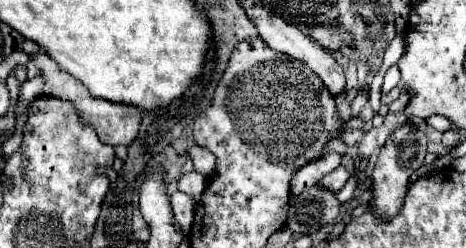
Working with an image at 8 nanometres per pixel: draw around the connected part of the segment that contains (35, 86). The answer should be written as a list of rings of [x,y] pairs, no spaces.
[[[41,75],[32,80],[26,80],[21,87],[18,104],[31,103],[35,98],[43,94],[44,79]]]

